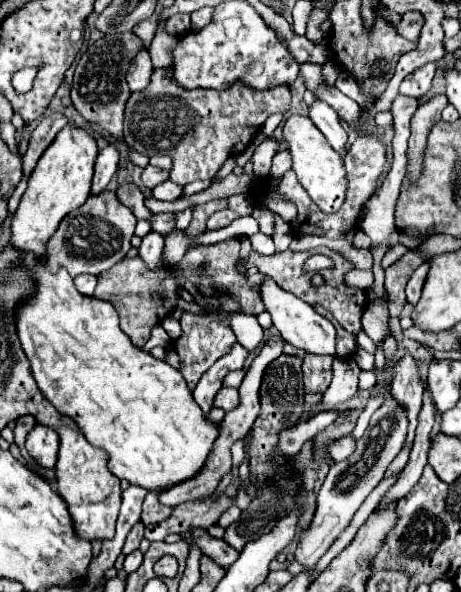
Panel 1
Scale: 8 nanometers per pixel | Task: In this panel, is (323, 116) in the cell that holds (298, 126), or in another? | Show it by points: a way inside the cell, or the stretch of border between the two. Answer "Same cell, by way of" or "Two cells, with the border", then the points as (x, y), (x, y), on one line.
Two cells, with the border (309, 116), (316, 124), (316, 127), (323, 133), (325, 140), (328, 140), (332, 149), (344, 157)

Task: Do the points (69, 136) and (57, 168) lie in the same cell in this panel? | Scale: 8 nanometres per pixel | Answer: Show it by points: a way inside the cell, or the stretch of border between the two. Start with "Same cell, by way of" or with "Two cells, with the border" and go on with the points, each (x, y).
Same cell, by way of (62, 152)

